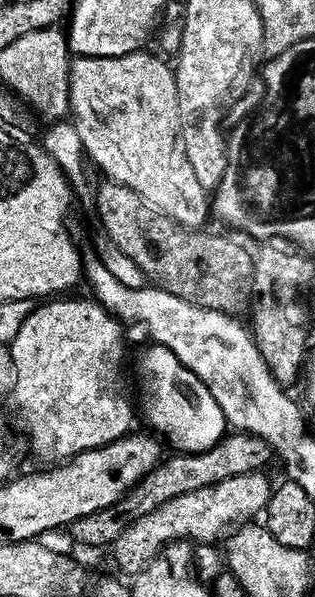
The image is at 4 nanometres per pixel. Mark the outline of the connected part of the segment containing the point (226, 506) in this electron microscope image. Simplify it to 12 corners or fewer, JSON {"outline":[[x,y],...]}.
{"outline":[[265,472],[172,499],[114,542],[137,575],[167,545],[221,542],[265,514]]}

